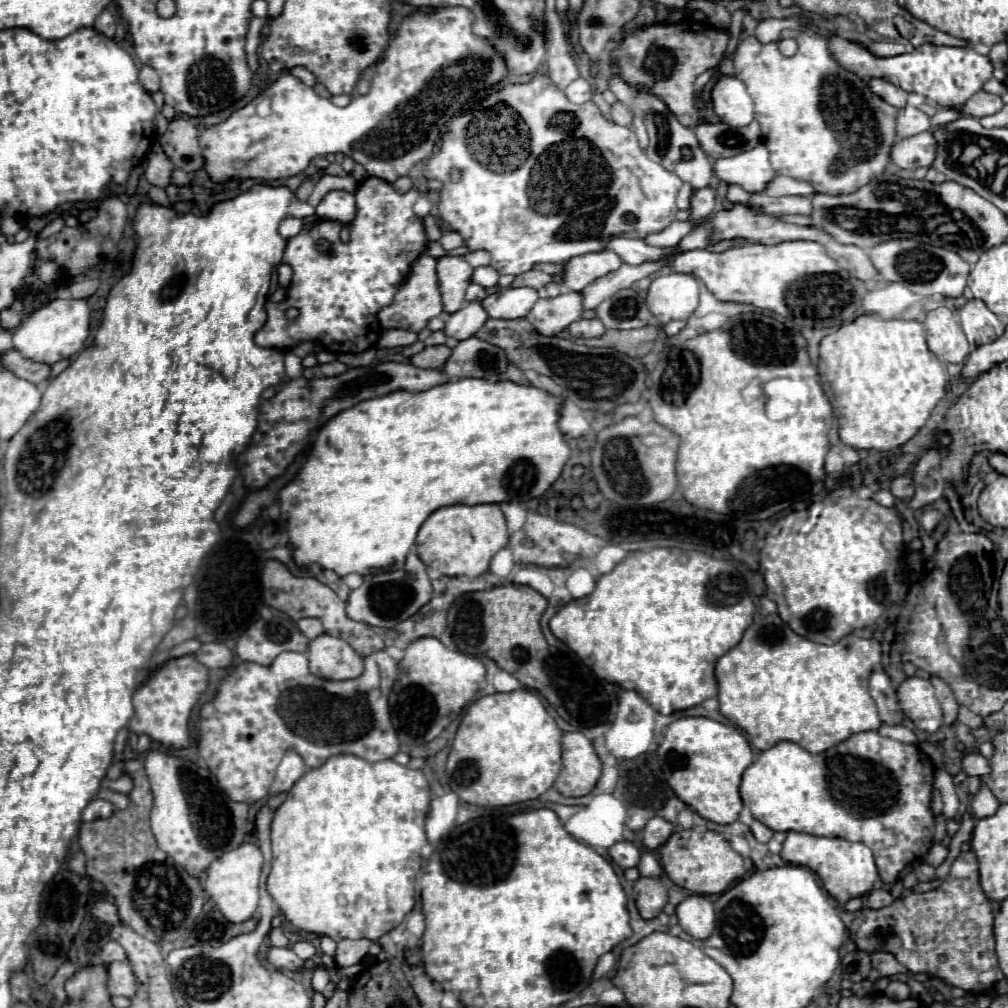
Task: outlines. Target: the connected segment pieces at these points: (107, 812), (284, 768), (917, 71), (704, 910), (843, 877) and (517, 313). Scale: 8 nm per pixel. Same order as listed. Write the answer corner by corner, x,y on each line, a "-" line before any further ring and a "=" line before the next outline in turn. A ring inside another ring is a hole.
95,798
87,804
87,808
83,810
83,822
91,822
91,820
97,820
97,818
107,818
115,812
113,804
109,800
101,800
101,798
=
287,750
287,754
283,756
279,768
277,768
277,774
275,774
275,780
271,784
271,794
277,794
277,792
287,792
291,790
291,786
307,772
307,766
303,762
303,758
295,752
295,750
=
831,36
829,48
835,60
839,60
839,64
843,64
843,68
847,68
849,72
855,72
855,76
859,76
861,80
883,78
895,86
899,84
899,88
903,88
905,92
923,94
927,100
943,108
963,106
975,92
983,88
983,84
989,78
993,78
993,64
989,56
973,50
971,44
965,44
963,48
923,44
913,52
881,58
869,52
869,48
863,42
851,42
841,36
=
687,896
677,904
675,914
679,918
679,926
697,940
709,938
715,930
715,912
705,896
=
789,832
783,842
781,858
789,864
799,864
815,870
823,882
823,888
841,904
851,898
865,896
867,892
871,892
877,880
873,852
863,842
849,842
843,838
821,838
805,832
=
505,288
489,294
481,304
491,318
515,320
525,318
537,300
539,296
533,288

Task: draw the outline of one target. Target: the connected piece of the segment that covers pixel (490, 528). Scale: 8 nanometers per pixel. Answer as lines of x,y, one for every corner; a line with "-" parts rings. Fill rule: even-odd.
499,504
445,506
435,510
417,534
419,558
447,576
477,578
489,570
491,558
507,544
509,532

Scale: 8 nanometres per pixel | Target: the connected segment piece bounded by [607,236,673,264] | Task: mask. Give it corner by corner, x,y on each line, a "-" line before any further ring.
615,236
615,240
611,240
611,244
607,244
607,250
615,252
627,264
659,260
661,256
673,252
673,248
653,248
653,246
647,246
643,240
625,238
625,236

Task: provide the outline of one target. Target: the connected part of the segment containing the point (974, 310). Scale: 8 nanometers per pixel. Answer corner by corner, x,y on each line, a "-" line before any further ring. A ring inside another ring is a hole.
969,300
959,310
959,318
961,318
961,326
967,334
967,340
975,342
975,344
993,342
1005,330
1003,322
985,306
983,300

